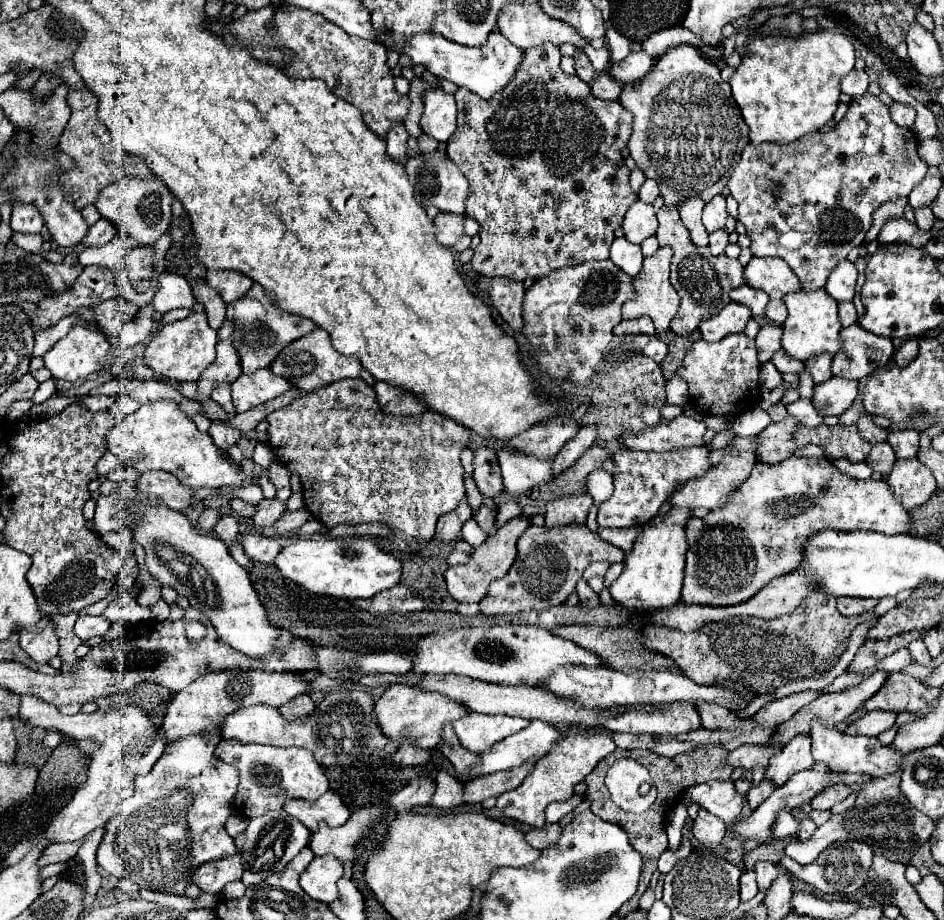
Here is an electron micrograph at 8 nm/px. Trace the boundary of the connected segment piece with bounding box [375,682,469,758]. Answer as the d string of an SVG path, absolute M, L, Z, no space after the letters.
M399 682L391 684L381 694L381 698L375 702L375 720L381 726L383 734L389 736L389 744L383 750L379 750L379 756L389 758L399 748L403 734L407 738L413 738L413 742L423 750L435 748L441 742L443 726L447 722L453 722L453 720L465 716L465 714L469 714L467 706L461 706L461 702L453 702L451 698L445 698L443 694L419 690L417 686L399 684Z

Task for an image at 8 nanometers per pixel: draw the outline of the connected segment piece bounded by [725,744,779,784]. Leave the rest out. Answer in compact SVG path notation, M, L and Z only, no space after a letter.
M745 744L745 746L739 746L735 750L731 750L725 758L725 762L731 766L731 768L745 768L745 770L751 770L753 772L753 778L755 778L755 784L759 784L763 780L763 774L769 766L769 760L771 756L779 752L779 748L767 748L767 746L755 746L755 744Z

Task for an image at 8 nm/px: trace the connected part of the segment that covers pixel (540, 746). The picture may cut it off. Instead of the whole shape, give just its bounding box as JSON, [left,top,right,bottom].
[459,720,563,782]

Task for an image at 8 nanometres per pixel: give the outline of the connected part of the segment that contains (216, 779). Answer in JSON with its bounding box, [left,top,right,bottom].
[97,734,239,896]

